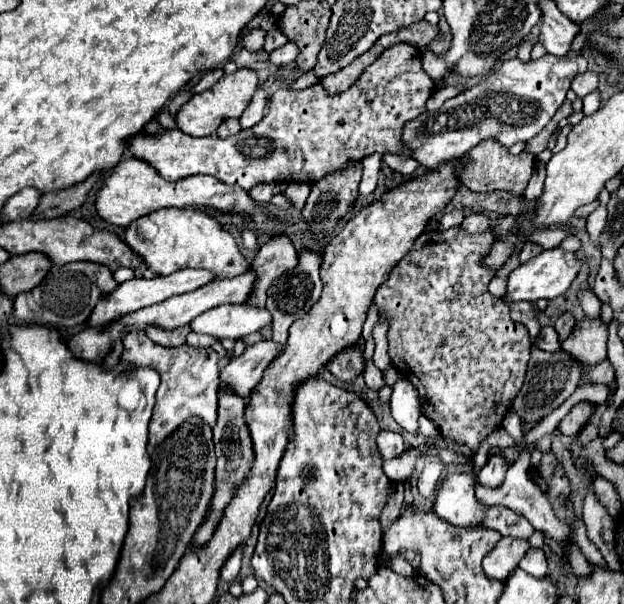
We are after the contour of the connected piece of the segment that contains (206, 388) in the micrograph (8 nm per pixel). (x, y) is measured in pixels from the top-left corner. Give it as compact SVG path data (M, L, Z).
M133 331L133 335L127 335L123 339L123 353L121 361L143 361L145 365L153 367L161 375L161 385L157 389L155 397L155 409L149 421L149 443L157 445L165 437L169 437L179 423L187 421L191 415L201 417L211 427L217 419L217 383L219 383L219 357L211 347L161 347L153 343L147 335L141 335L141 331Z

